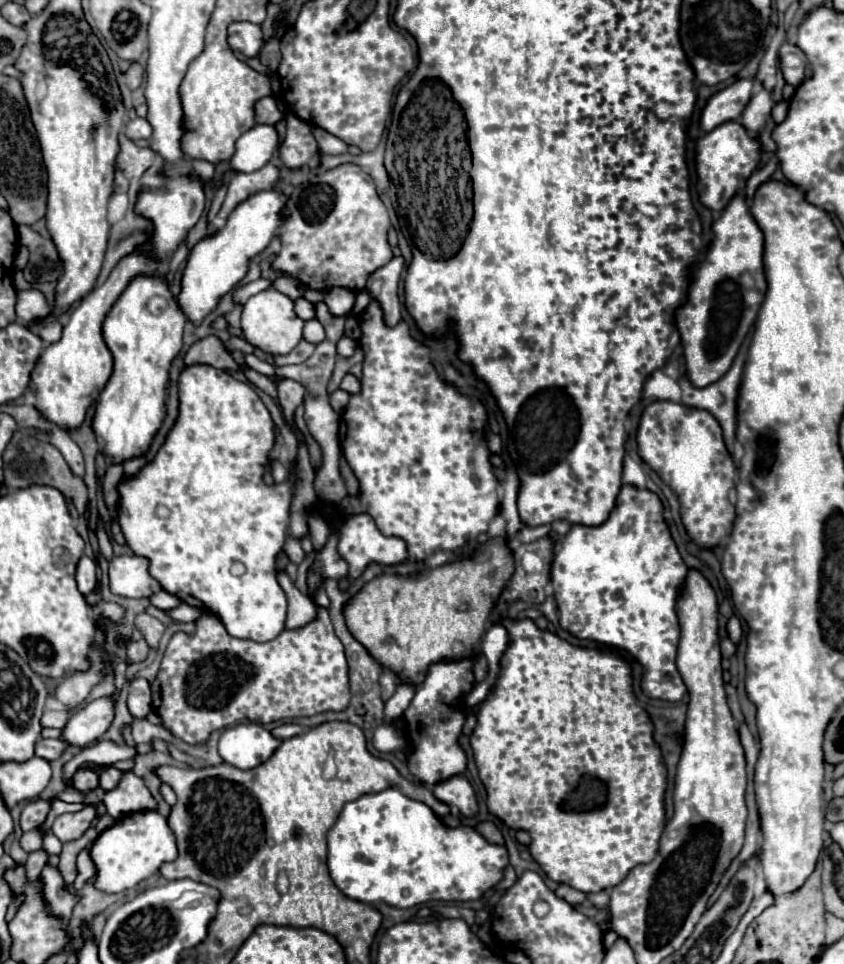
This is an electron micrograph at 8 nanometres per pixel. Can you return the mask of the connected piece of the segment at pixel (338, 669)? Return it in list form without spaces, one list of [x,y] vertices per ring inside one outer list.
[[[317,607],[317,621],[301,629],[285,629],[273,641],[257,643],[251,639],[231,637],[221,621],[207,611],[195,619],[195,633],[175,633],[167,645],[161,661],[161,669],[151,683],[153,711],[159,715],[161,725],[177,739],[189,745],[205,745],[209,735],[217,729],[239,721],[273,723],[293,717],[309,717],[323,711],[345,711],[351,701],[349,667],[343,653],[343,645],[333,631],[327,609]]]

